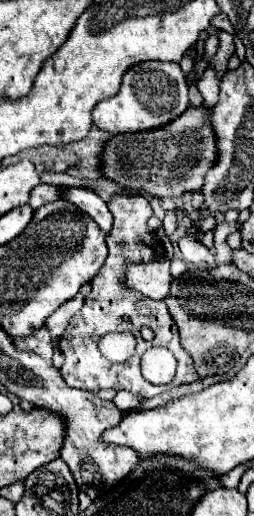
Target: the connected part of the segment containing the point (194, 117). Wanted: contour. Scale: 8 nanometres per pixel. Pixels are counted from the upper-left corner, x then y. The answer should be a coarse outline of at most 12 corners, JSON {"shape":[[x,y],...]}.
{"shape":[[210,108],[112,136],[104,176],[180,198],[216,162]]}

